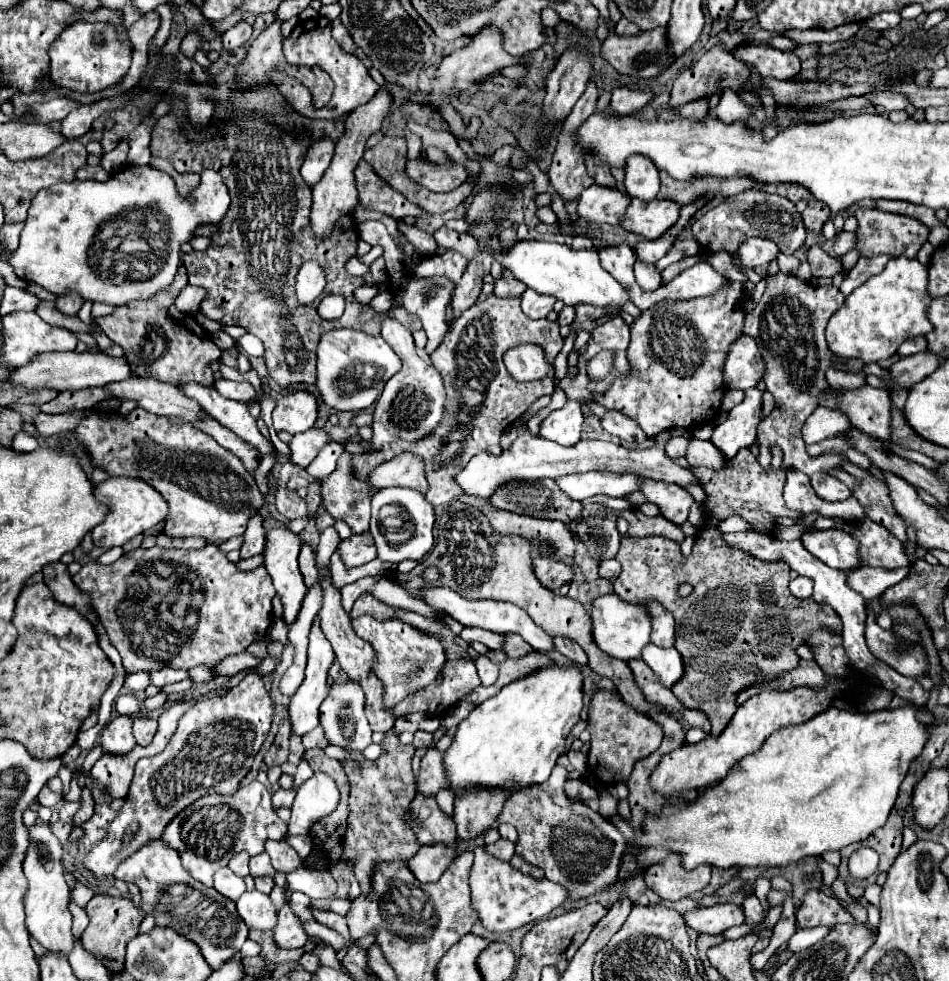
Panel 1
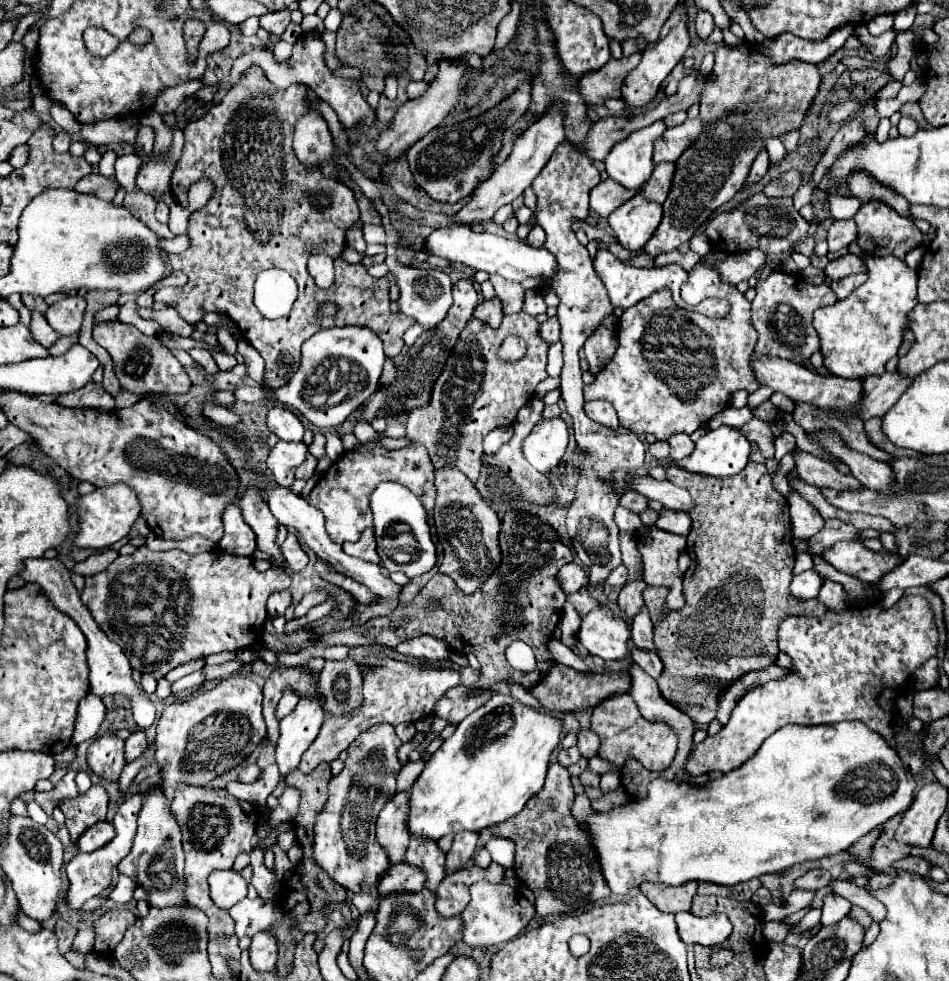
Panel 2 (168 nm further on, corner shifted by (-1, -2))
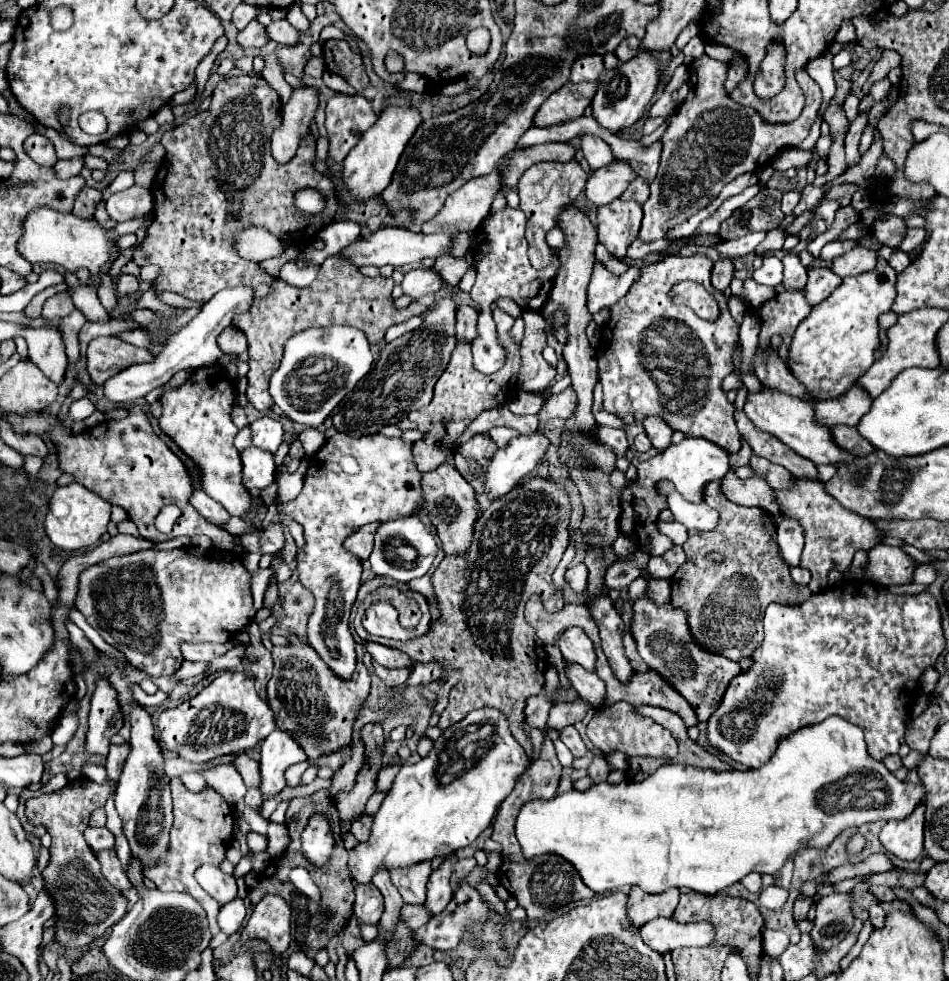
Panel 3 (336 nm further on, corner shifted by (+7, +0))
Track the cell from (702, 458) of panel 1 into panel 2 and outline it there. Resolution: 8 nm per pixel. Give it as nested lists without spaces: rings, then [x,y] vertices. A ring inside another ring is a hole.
[[[684,433],[670,435],[668,443],[670,443],[670,459],[674,459],[674,461],[680,461],[680,459],[688,457],[692,453],[692,449],[694,449],[694,443]]]

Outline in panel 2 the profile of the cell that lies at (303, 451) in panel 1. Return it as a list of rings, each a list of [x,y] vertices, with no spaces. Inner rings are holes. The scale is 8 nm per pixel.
[[[278,441],[266,459],[266,467],[272,473],[274,483],[282,487],[292,487],[294,469],[304,461],[308,447],[304,443],[286,443]]]

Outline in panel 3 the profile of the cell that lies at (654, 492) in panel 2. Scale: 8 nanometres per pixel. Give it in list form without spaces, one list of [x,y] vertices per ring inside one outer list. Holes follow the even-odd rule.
[[[680,493],[668,495],[668,509],[672,511],[674,519],[688,529],[698,531],[712,531],[718,521],[718,511],[702,503],[690,503]]]

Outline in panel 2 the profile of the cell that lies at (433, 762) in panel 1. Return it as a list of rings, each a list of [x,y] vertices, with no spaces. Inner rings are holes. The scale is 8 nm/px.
[[[408,791],[394,795],[376,819],[376,839],[386,851],[390,865],[404,861],[408,849],[408,829],[406,829],[406,811],[408,811]]]

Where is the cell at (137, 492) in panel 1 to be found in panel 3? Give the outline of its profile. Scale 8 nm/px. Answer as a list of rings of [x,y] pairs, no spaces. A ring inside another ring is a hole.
[[[70,483],[66,487],[58,487],[50,499],[50,511],[44,521],[46,535],[50,541],[64,549],[64,551],[74,551],[82,547],[90,547],[98,543],[98,539],[106,533],[106,527],[110,523],[112,515],[112,503],[96,495],[94,491],[88,491],[80,483]]]

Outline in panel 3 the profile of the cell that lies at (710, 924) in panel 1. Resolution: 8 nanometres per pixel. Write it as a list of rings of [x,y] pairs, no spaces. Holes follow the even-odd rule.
[[[658,917],[640,927],[646,945],[658,953],[666,953],[678,947],[708,947],[716,933],[710,921],[700,923],[676,923],[672,917]]]

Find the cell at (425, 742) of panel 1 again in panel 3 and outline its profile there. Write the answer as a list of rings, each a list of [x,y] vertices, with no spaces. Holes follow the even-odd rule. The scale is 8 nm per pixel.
[[[389,764],[386,765],[382,770],[380,770],[376,785],[378,791],[388,791],[390,790],[392,783],[400,770],[401,765]]]

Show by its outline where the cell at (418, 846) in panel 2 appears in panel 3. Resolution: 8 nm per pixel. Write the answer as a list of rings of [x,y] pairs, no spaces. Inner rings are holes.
[[[430,861],[414,863],[408,867],[398,867],[392,873],[392,883],[400,891],[404,903],[424,903],[426,901],[426,883],[432,873]]]

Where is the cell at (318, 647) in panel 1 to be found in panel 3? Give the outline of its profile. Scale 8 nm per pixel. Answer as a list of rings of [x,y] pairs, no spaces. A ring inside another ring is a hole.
[[[276,729],[260,745],[260,771],[262,771],[262,795],[278,795],[286,787],[284,771],[306,759],[304,749],[294,741],[290,731]]]

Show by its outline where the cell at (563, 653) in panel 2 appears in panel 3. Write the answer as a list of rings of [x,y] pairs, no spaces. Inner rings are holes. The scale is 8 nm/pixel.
[[[564,661],[564,669],[566,669],[566,677],[570,679],[572,687],[578,691],[580,697],[590,701],[596,709],[604,707],[604,681],[596,675],[596,671],[588,671],[580,665],[566,661]]]

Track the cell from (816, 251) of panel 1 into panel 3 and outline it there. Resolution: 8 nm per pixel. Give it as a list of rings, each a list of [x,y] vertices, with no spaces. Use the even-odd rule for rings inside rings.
[[[858,245],[856,249],[832,259],[830,269],[838,277],[848,277],[848,275],[860,275],[860,273],[866,273],[866,271],[872,271],[874,263],[876,263],[876,253],[872,249]]]

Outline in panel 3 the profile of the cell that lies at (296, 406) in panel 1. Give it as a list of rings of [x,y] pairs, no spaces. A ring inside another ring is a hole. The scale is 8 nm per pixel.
[[[260,417],[252,425],[252,445],[276,453],[280,443],[284,441],[284,427],[278,419]]]

